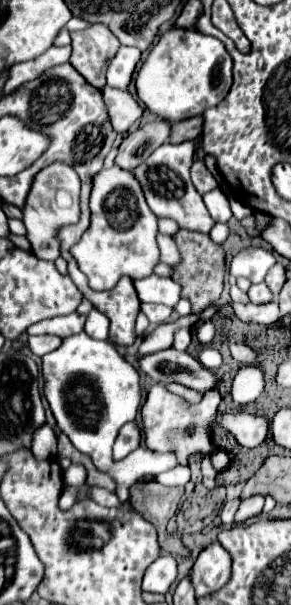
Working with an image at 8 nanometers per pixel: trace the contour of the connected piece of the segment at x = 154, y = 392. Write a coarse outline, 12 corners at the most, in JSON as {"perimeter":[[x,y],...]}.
{"perimeter":[[154,384],[142,408],[150,450],[190,454],[212,449],[220,404],[208,390],[188,404]]}

